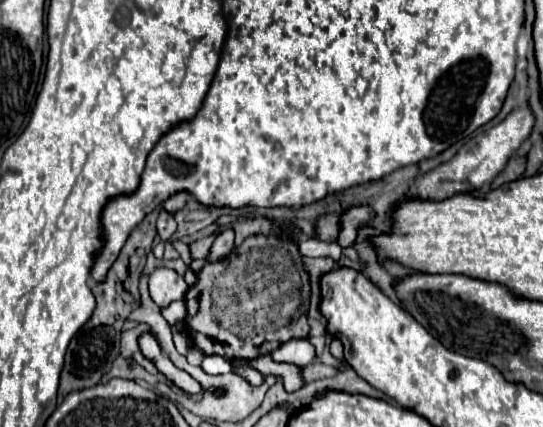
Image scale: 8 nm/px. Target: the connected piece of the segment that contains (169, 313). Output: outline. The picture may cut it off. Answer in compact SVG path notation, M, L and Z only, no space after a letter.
M172 301L170 305L162 307L162 317L164 317L170 325L174 325L174 323L182 321L182 319L184 319L184 315L186 315L184 301Z

